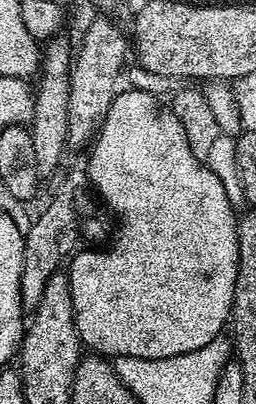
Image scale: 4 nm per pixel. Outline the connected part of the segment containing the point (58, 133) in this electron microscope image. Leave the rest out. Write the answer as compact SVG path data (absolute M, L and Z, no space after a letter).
M54 37L45 44L44 54L41 56L41 68L38 87L36 83L36 98L34 100L34 117L29 124L28 130L32 137L32 145L36 149L36 169L39 176L49 177L59 170L58 166L62 163L62 154L68 151L67 139L68 135L68 101L69 101L69 85L70 71L72 64L72 49L65 43L61 37Z

